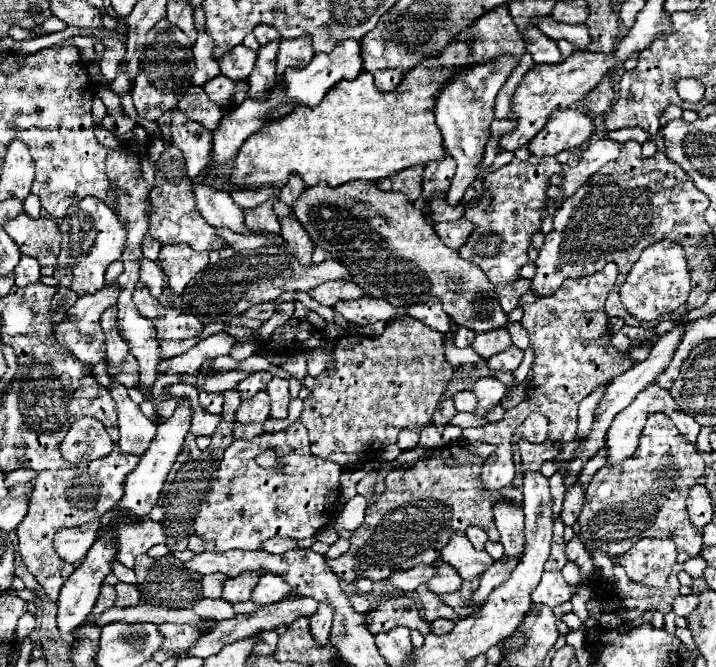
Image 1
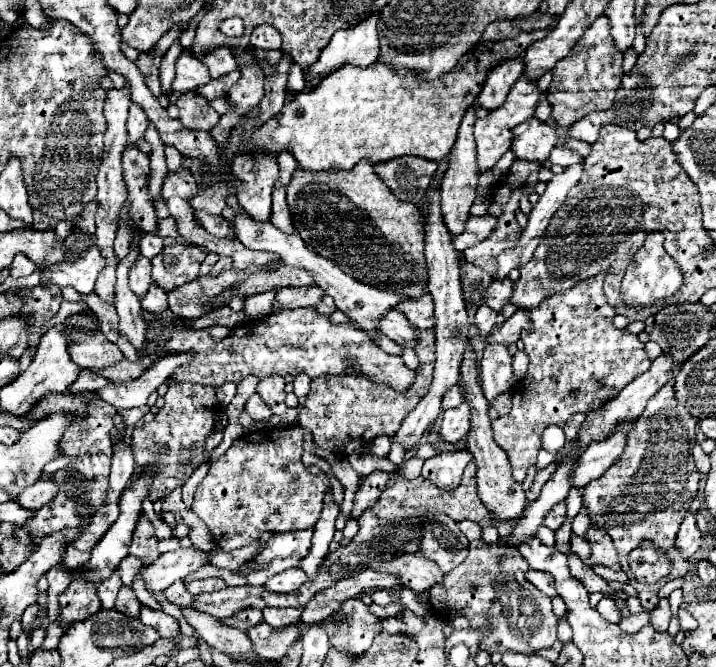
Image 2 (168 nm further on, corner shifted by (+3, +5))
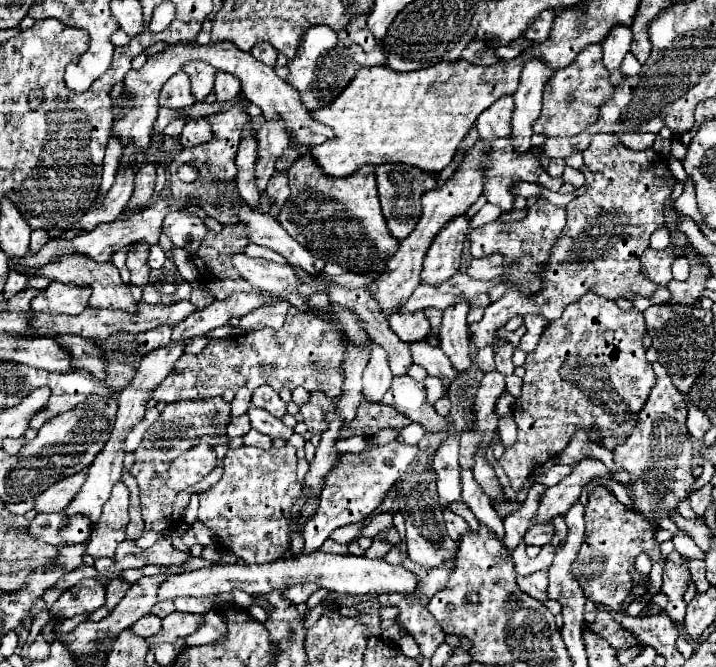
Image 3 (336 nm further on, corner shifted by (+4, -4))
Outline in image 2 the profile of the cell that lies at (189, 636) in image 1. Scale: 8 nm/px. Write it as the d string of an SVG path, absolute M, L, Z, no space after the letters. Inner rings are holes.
M142 606L138 618L142 620L142 624L152 626L152 628L160 634L160 638L174 638L176 634L180 634L180 624L178 624L178 620L174 620L174 618L168 616L166 612L150 610L150 608Z

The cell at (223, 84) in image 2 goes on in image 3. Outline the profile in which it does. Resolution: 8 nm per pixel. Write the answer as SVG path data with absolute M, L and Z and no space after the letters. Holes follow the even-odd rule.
M217 71L215 75L215 89L213 93L217 95L217 101L231 101L235 99L239 93L241 93L241 85L239 85L239 79L231 73L223 73L223 71Z

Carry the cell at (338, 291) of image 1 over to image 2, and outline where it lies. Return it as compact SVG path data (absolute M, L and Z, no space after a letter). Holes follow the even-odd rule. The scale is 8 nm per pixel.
M318 286L310 288L280 288L272 308L298 308L298 306L316 306L326 294Z

